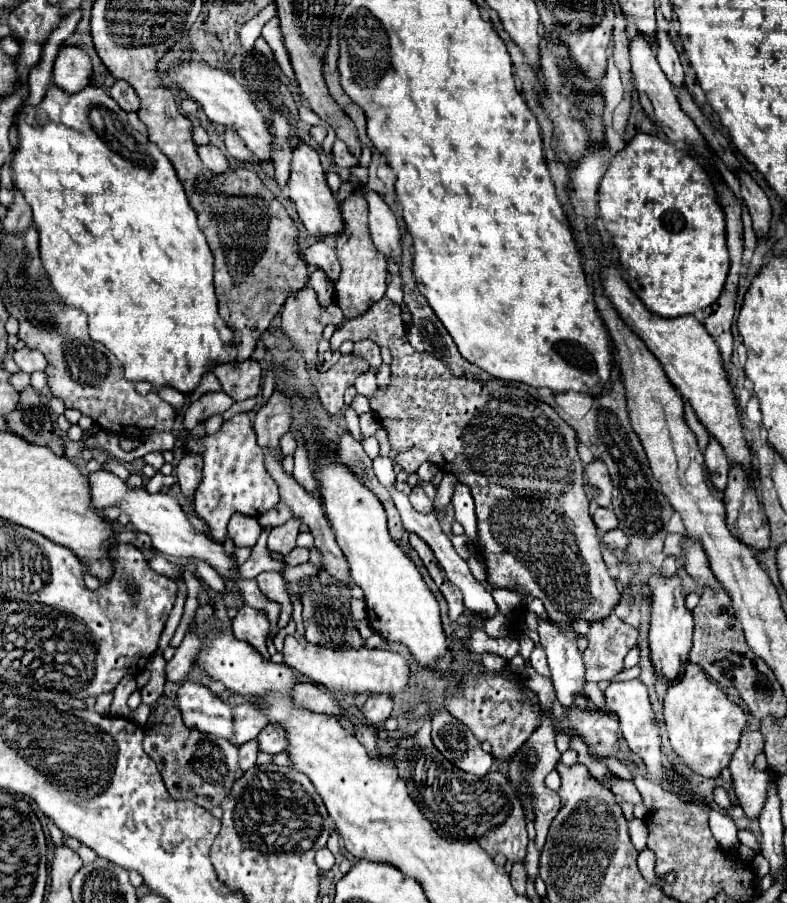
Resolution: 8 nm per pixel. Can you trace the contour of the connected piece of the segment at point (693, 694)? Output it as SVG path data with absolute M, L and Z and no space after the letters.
M688 662L684 672L670 682L664 696L664 720L668 736L678 758L696 774L706 778L720 776L728 766L732 752L738 748L740 734L746 726L742 708L726 698L716 680L712 680L698 664Z

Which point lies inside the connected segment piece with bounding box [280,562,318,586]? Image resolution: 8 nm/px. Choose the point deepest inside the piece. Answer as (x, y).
(302, 571)

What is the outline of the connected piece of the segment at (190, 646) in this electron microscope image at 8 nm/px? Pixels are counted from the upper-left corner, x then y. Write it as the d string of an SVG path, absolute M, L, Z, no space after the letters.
M188 630L174 658L166 664L166 678L172 682L182 682L190 674L190 670L196 666L200 648L202 648L202 638L194 630Z

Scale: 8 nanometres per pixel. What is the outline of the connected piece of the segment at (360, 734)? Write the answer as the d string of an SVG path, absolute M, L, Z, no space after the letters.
M356 726L356 738L362 742L362 746L370 752L370 754L378 754L378 744L376 744L376 730L372 726L366 728L358 728Z

